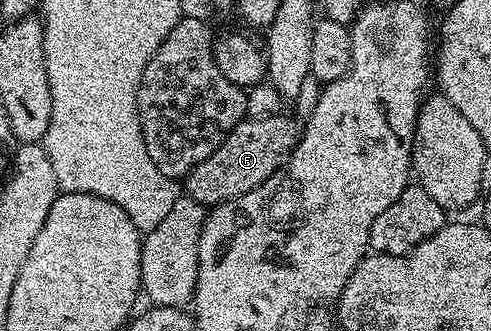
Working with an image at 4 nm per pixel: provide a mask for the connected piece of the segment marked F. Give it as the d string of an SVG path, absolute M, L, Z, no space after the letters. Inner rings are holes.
M284 113L272 114L266 118L246 117L226 136L223 144L203 160L184 179L183 190L199 204L212 208L229 202L232 198L259 188L275 171L280 170L289 153L297 145L299 126Z

